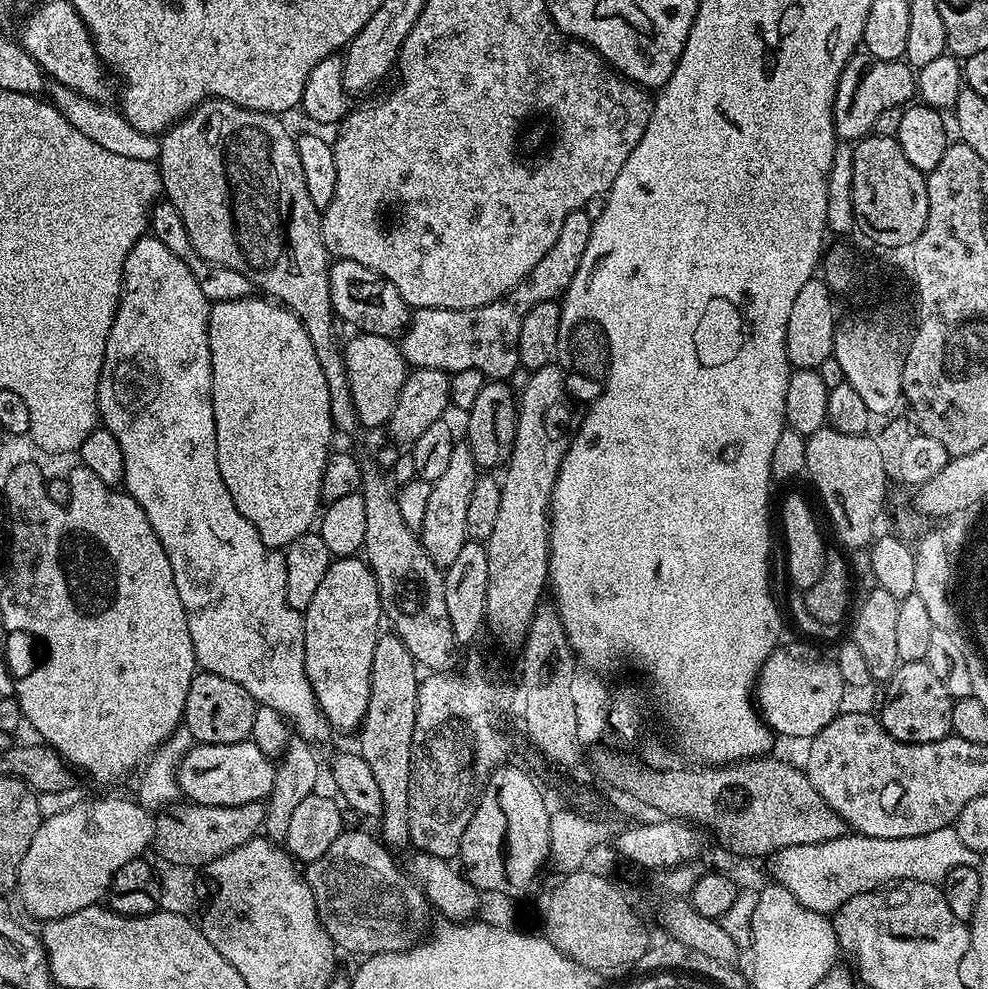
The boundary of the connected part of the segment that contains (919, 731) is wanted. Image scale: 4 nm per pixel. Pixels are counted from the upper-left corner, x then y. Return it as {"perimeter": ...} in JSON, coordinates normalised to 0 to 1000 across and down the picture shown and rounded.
{"perimeter":[[[934,667],[912,670],[907,679],[897,690],[895,713],[889,719],[889,727],[896,738],[909,750],[932,752],[949,750],[965,743],[964,710],[966,705],[953,694],[953,689],[945,683],[945,677]]]}

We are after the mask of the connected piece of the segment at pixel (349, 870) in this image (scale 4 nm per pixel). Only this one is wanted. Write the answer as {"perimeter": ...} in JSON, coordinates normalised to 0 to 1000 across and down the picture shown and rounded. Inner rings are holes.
{"perimeter":[[[349,839],[342,847],[338,847],[334,859],[330,859],[326,868],[310,878],[310,889],[318,904],[320,923],[330,944],[334,944],[345,964],[361,963],[364,969],[382,967],[388,963],[410,963],[412,959],[426,953],[435,938],[435,915],[425,894],[409,887],[408,880],[397,871],[398,862],[378,845],[372,841]]]}

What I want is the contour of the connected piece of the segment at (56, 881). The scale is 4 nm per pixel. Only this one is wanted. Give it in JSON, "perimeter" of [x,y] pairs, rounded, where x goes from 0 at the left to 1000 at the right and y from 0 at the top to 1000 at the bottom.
{"perimeter":[[[105,805],[102,809],[92,809],[86,807],[81,809],[75,815],[71,815],[71,819],[63,819],[63,823],[55,823],[54,825],[46,825],[38,835],[38,843],[34,843],[34,848],[30,850],[30,859],[26,859],[26,868],[22,868],[22,876],[16,885],[16,898],[20,902],[20,910],[24,913],[24,918],[39,932],[48,932],[58,930],[67,924],[75,924],[75,920],[83,920],[89,918],[92,914],[101,914],[102,911],[110,905],[113,897],[113,890],[119,884],[119,880],[123,880],[123,876],[128,876],[128,872],[143,869],[147,865],[146,860],[152,857],[156,849],[156,825],[153,820],[147,818],[137,808],[124,809],[121,805]]]}

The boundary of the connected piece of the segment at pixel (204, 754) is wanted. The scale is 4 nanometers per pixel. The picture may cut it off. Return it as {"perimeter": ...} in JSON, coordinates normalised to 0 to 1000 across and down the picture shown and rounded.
{"perimeter":[[[254,747],[236,752],[198,752],[183,769],[179,779],[179,791],[182,793],[183,802],[193,812],[209,815],[245,815],[258,809],[270,810],[277,795],[279,776],[276,765],[265,762],[265,758],[261,758],[261,754],[257,754]]]}

